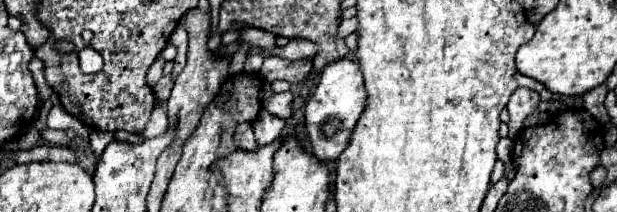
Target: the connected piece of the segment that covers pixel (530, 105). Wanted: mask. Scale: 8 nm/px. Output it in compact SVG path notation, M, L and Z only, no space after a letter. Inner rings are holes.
M516 88L510 96L508 102L508 112L510 112L510 138L516 138L518 132L522 130L522 122L536 110L540 104L540 96L534 90L528 88Z

